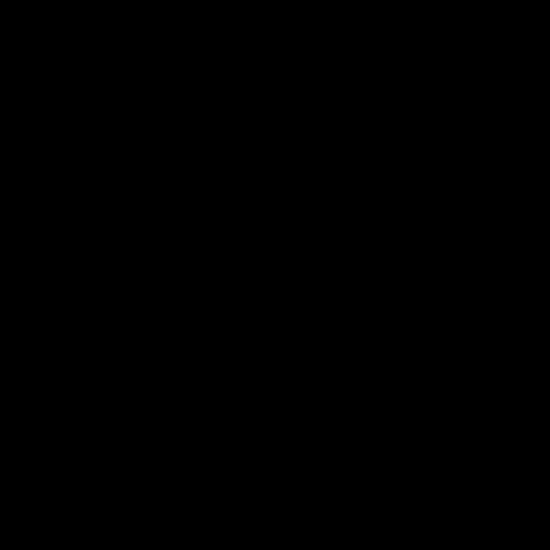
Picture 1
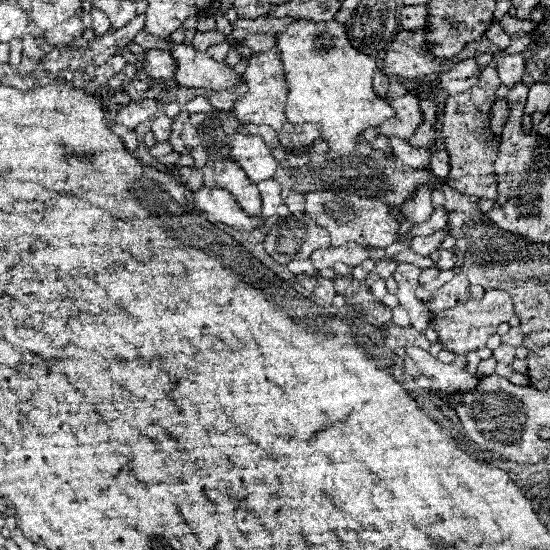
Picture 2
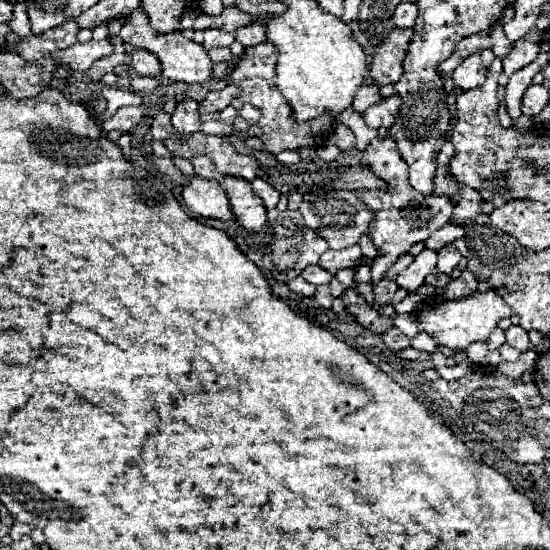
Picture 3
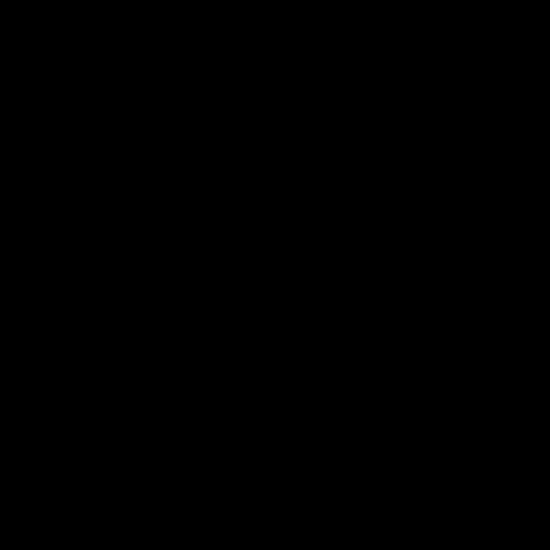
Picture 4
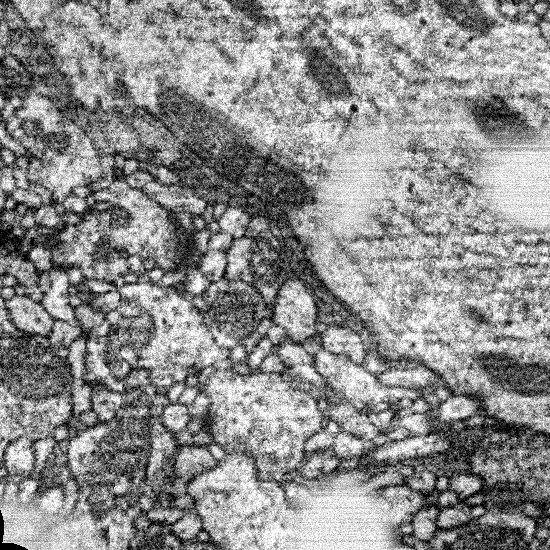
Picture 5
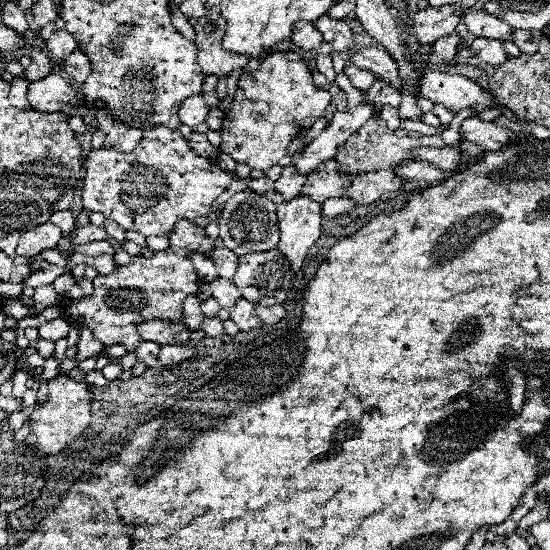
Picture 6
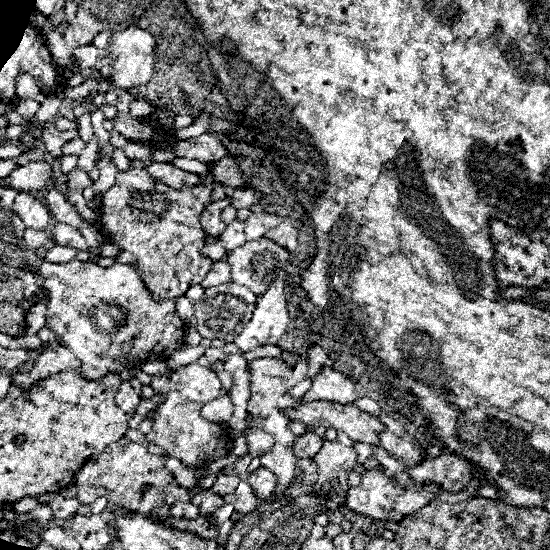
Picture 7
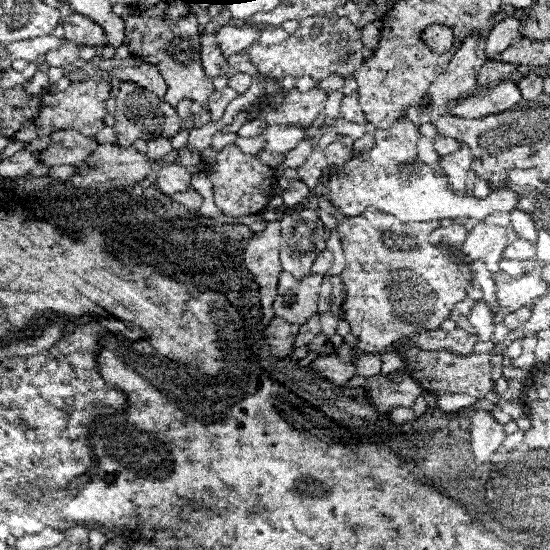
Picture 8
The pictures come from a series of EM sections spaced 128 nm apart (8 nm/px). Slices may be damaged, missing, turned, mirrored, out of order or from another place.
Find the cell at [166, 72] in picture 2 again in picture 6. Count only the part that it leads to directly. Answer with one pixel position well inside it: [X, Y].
[446, 48]

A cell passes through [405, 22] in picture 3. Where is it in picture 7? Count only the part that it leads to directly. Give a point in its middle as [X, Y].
[86, 494]

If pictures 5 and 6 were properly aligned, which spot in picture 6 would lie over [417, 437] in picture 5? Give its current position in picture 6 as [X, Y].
[431, 97]

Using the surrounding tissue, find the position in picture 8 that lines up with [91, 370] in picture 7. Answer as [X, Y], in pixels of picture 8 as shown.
[404, 127]

